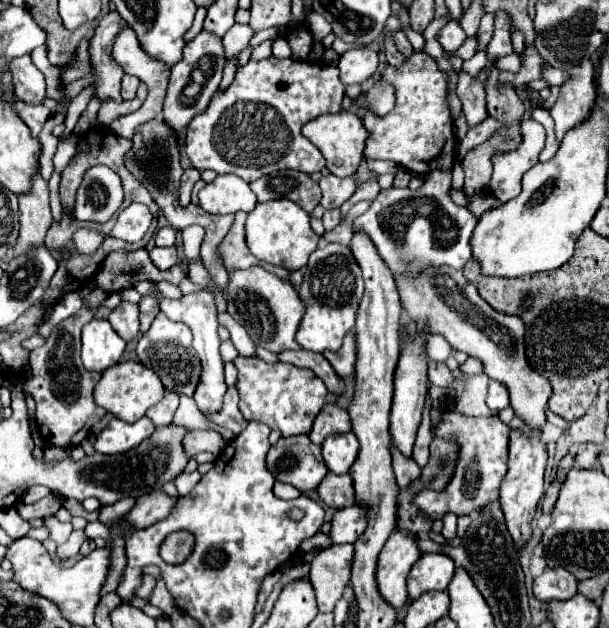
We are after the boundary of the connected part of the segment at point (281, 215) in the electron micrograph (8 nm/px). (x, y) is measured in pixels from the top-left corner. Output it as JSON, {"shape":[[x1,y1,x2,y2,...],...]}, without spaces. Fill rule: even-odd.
{"shape":[[271,200,271,202,263,202,257,204,255,210,249,212,247,216,247,244,249,250,263,262,275,264,275,266,283,266,289,272,299,270,307,264,307,258,313,250,317,250,319,246,319,236,311,230,309,224,309,214,303,212,303,208,299,208,295,202,291,200]]}

